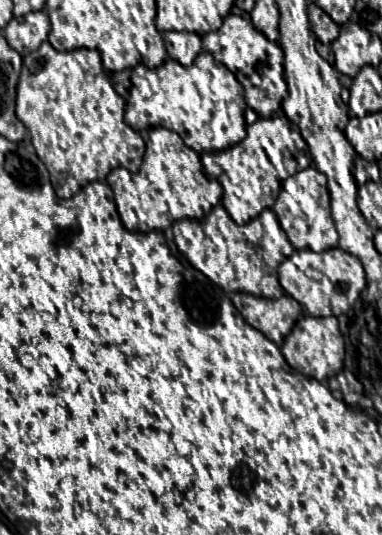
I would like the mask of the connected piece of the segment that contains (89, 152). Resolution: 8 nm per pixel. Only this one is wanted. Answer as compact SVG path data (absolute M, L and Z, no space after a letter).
M44 41L36 51L24 55L16 91L16 117L28 129L36 155L46 165L52 187L62 199L74 197L78 189L96 179L106 179L106 175L116 167L128 167L128 171L140 167L144 139L124 121L124 99L114 91L98 51L56 51L48 41Z

